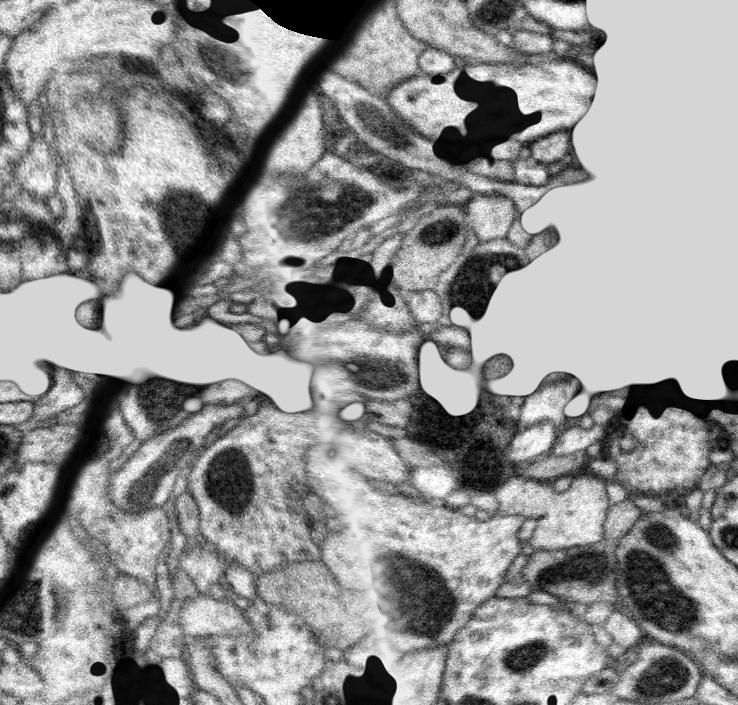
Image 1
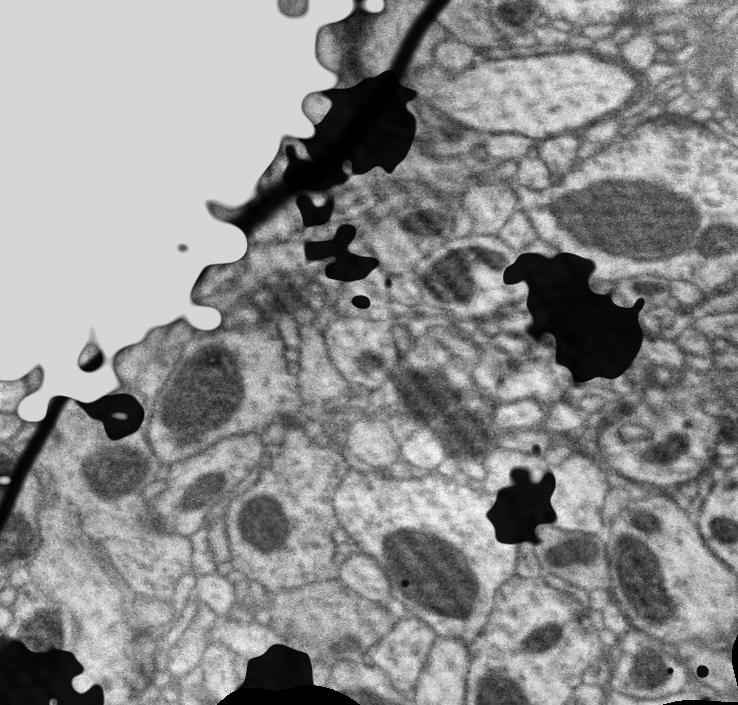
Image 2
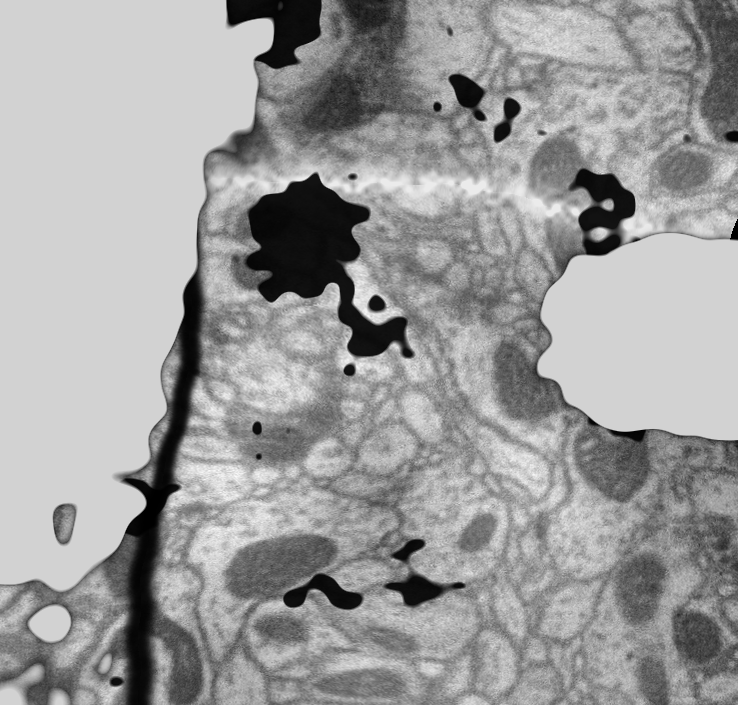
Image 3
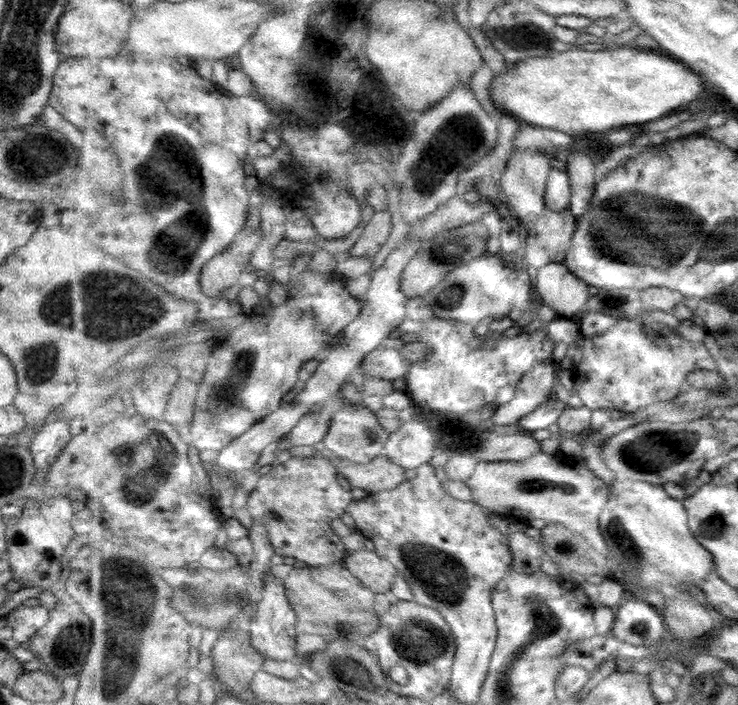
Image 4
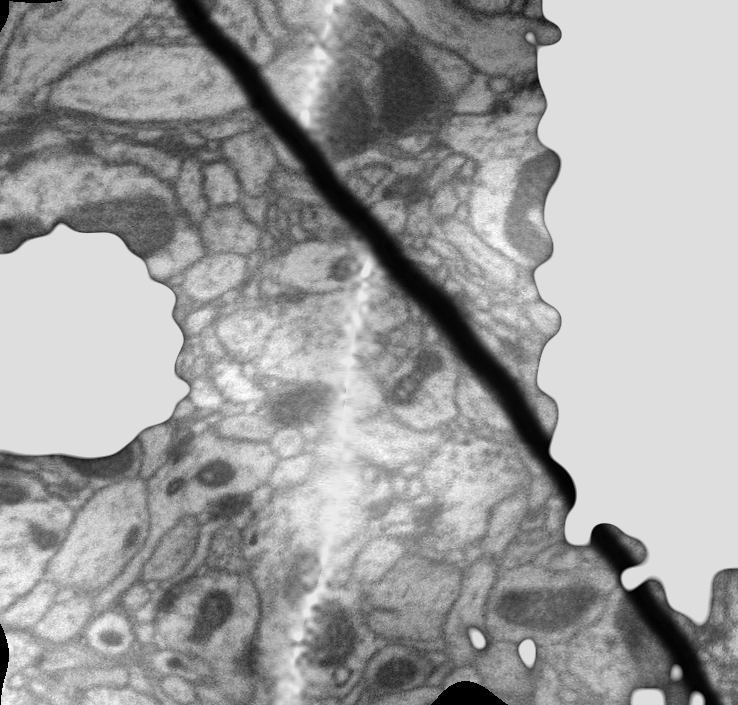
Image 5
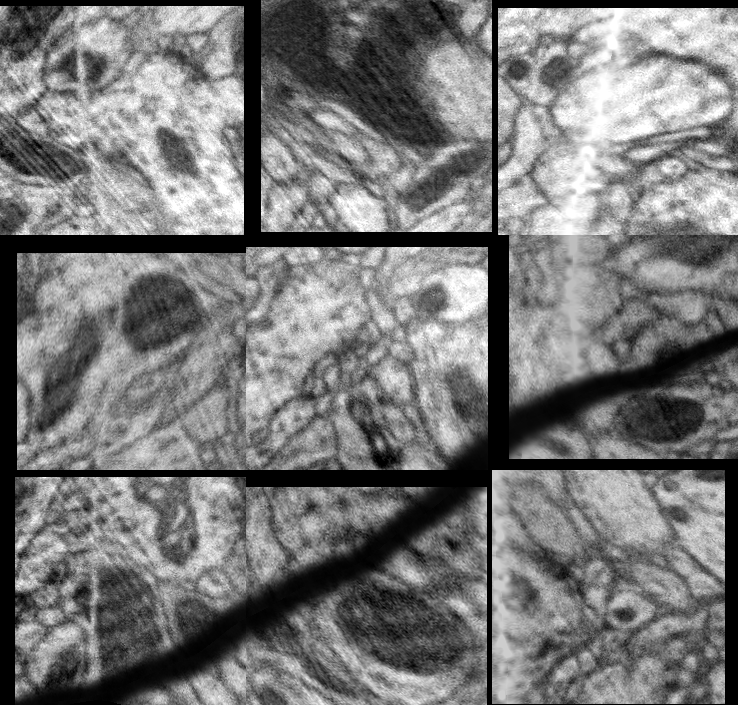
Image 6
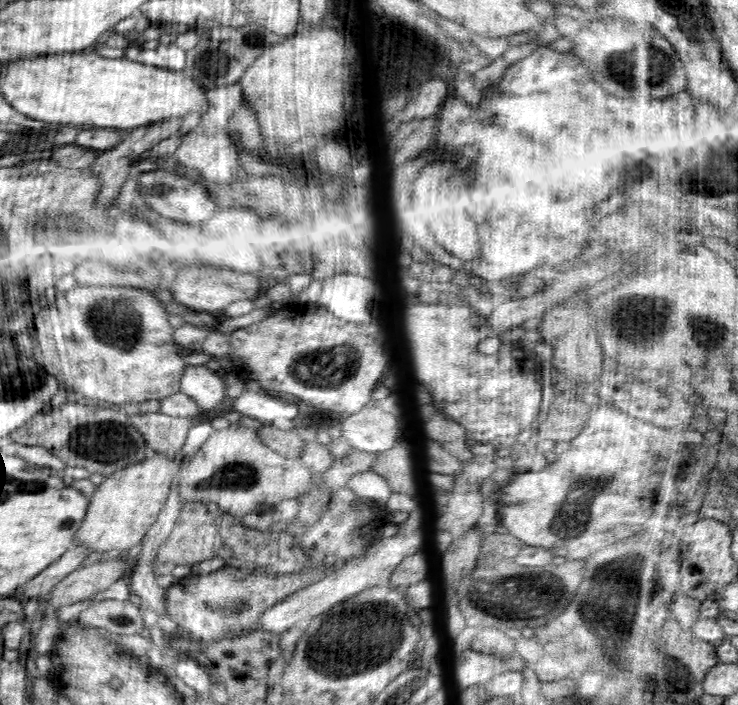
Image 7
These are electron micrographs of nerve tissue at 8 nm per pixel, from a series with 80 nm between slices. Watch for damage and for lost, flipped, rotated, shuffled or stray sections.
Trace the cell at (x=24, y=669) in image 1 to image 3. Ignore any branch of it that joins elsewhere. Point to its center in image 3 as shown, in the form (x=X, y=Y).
(x=725, y=686)

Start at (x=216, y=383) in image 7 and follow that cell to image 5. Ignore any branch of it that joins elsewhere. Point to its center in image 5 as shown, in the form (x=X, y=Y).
(x=199, y=390)

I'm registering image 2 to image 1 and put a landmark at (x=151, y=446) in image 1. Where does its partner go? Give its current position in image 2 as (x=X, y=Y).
(x=176, y=482)

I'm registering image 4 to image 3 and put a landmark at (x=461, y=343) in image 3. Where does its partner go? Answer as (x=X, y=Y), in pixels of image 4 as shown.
(x=292, y=353)

